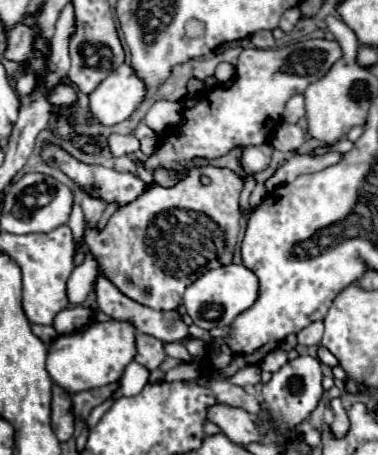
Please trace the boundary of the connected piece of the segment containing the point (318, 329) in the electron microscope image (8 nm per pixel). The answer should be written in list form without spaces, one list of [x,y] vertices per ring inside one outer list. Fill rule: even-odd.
[[[315,321],[309,327],[301,329],[297,333],[297,339],[301,345],[319,345],[321,343],[321,335],[323,335],[323,321]]]

